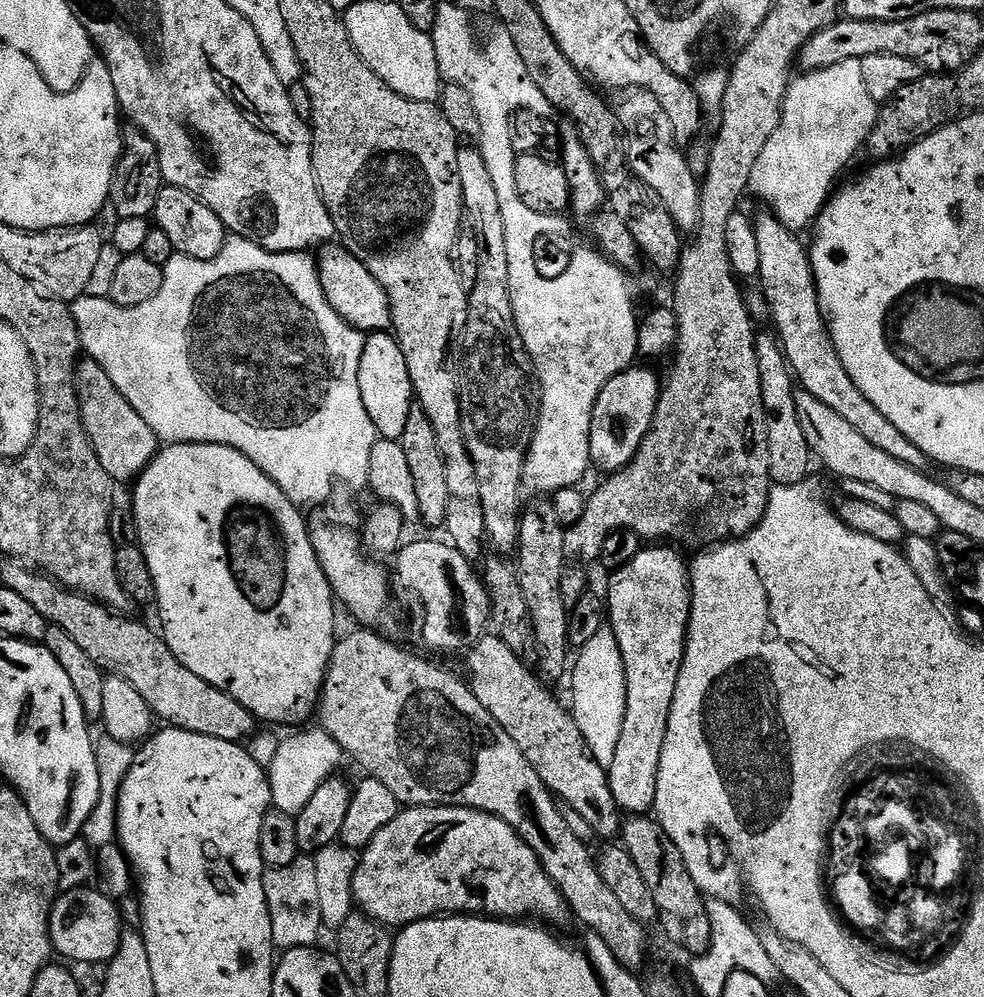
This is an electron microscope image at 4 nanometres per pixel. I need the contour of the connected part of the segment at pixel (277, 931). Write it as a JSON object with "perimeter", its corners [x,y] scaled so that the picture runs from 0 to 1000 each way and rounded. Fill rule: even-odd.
{"perimeter":[[[300,867],[294,871],[273,872],[268,879],[268,896],[275,919],[279,952],[287,952],[287,955],[301,954],[302,951],[318,950],[326,942],[329,930],[318,868]]]}

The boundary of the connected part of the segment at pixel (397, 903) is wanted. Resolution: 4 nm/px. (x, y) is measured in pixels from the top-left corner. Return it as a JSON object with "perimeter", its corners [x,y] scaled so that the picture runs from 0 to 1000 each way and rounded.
{"perimeter":[[[415,808],[402,815],[400,824],[392,828],[373,851],[361,868],[359,877],[360,907],[369,918],[383,928],[395,927],[398,931],[407,931],[410,927],[423,927],[426,923],[435,923],[438,919],[447,919],[450,915],[493,915],[496,919],[550,919],[553,923],[565,923],[572,915],[575,908],[572,899],[563,889],[560,881],[553,876],[553,870],[541,853],[534,849],[528,838],[517,826],[510,824],[505,818],[497,818],[495,814],[486,814],[483,810],[453,810],[450,808]]]}

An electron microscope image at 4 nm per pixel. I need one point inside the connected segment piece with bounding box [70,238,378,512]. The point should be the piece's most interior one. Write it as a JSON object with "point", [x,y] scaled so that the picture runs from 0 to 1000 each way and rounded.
{"point":[226,367]}

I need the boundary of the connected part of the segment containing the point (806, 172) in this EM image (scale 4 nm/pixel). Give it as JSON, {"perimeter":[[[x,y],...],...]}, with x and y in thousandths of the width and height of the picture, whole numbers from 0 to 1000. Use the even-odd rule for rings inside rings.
{"perimeter":[[[854,66],[830,71],[824,77],[821,88],[812,82],[804,85],[800,101],[797,105],[797,117],[793,120],[791,130],[778,142],[778,150],[770,158],[764,176],[763,192],[777,197],[785,204],[788,220],[798,229],[824,230],[832,216],[837,212],[838,205],[847,196],[846,184],[854,177],[854,172],[866,160],[866,155],[873,148],[879,147],[886,135],[886,128],[892,119],[892,105],[886,101],[880,90],[880,82],[876,78],[873,66]]]}

